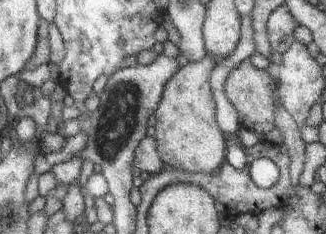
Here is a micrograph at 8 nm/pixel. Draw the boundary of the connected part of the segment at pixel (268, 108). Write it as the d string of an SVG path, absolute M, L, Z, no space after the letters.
M250 58L243 60L239 67L229 72L225 85L225 96L239 116L240 126L265 135L275 129L275 100L273 100L273 79L267 70L258 70Z

